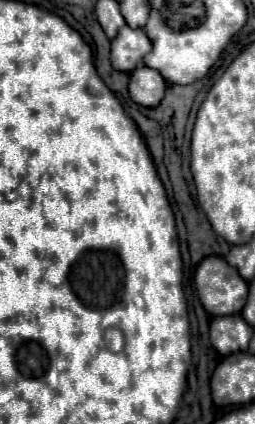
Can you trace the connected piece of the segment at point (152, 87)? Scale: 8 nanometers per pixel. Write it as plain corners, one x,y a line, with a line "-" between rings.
137,65
137,69
131,73
129,81
129,95
137,105
143,107
157,107
165,95
167,83
165,79
147,65

